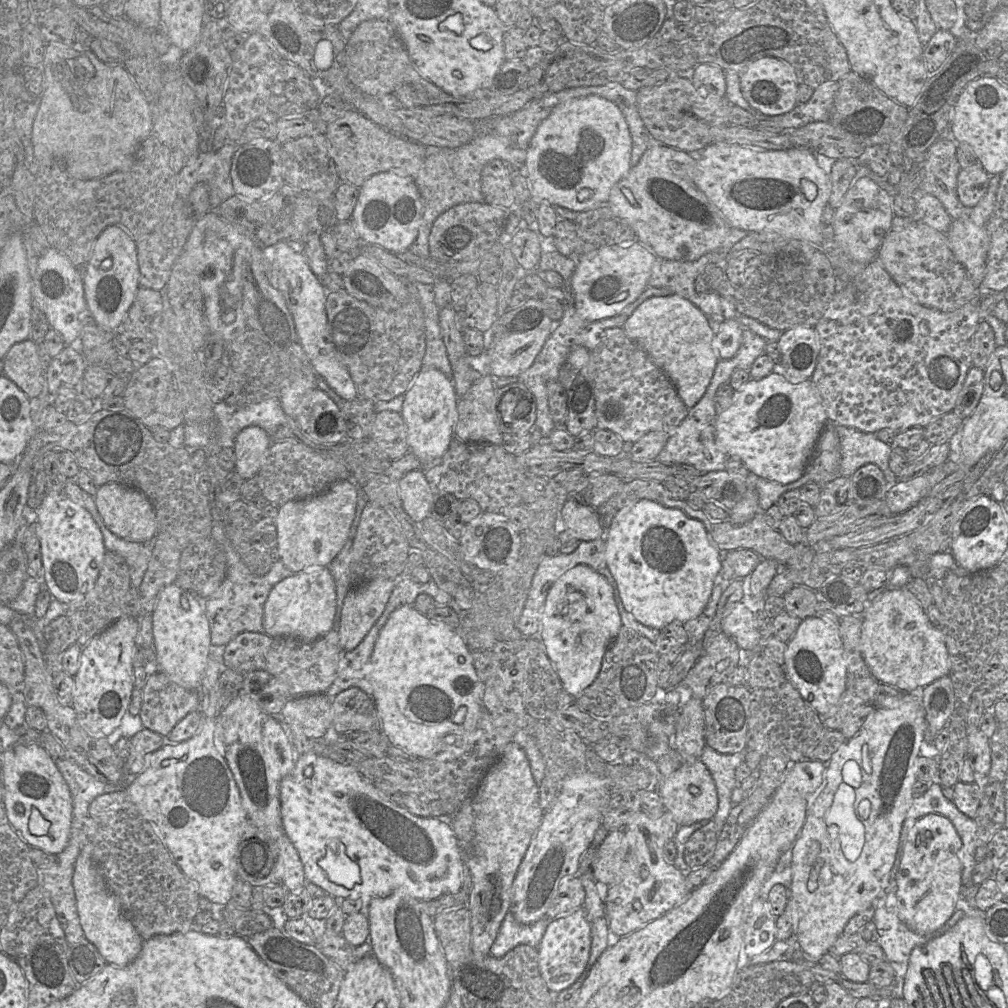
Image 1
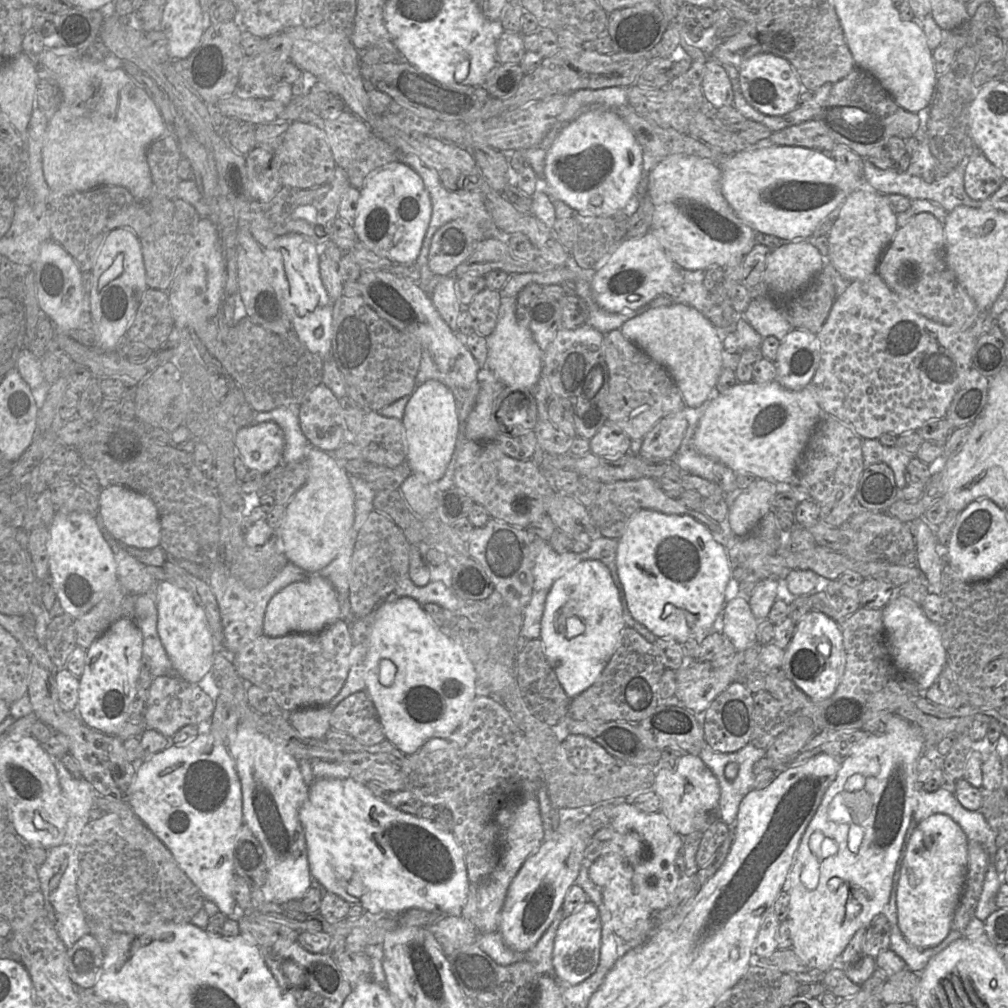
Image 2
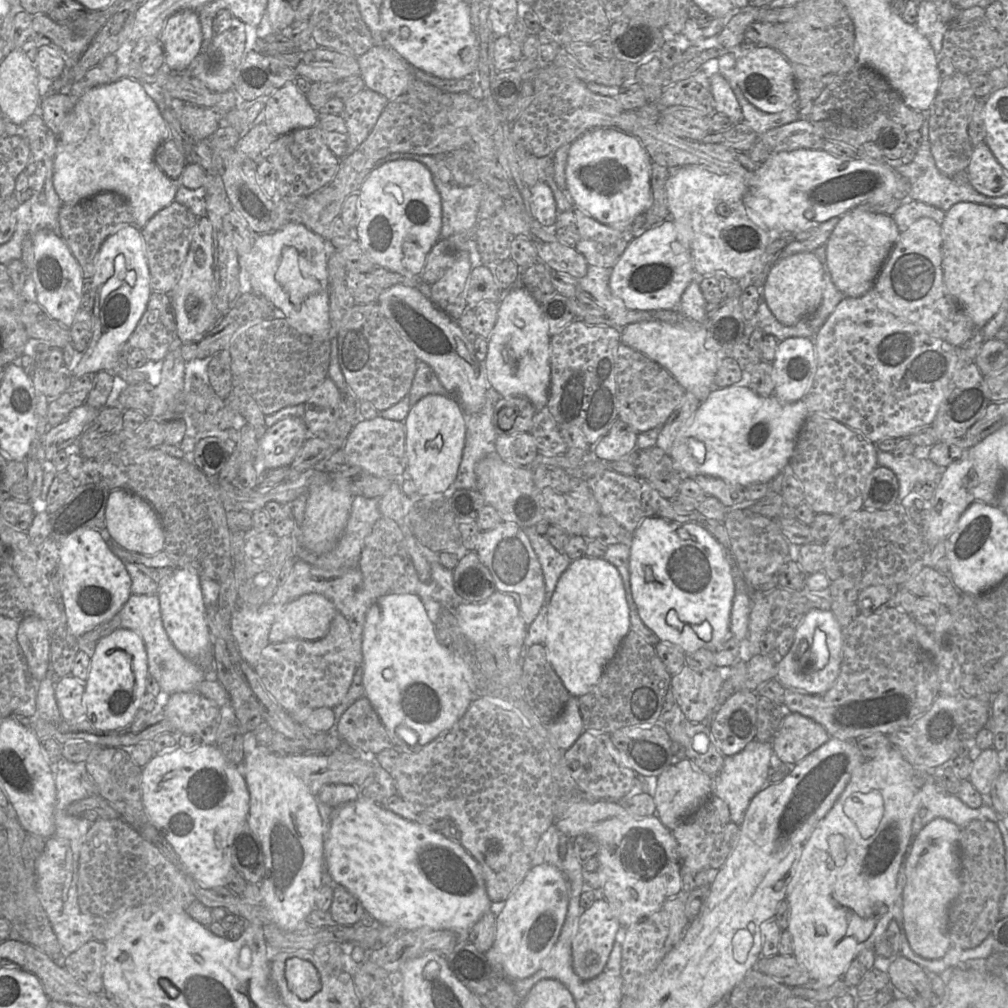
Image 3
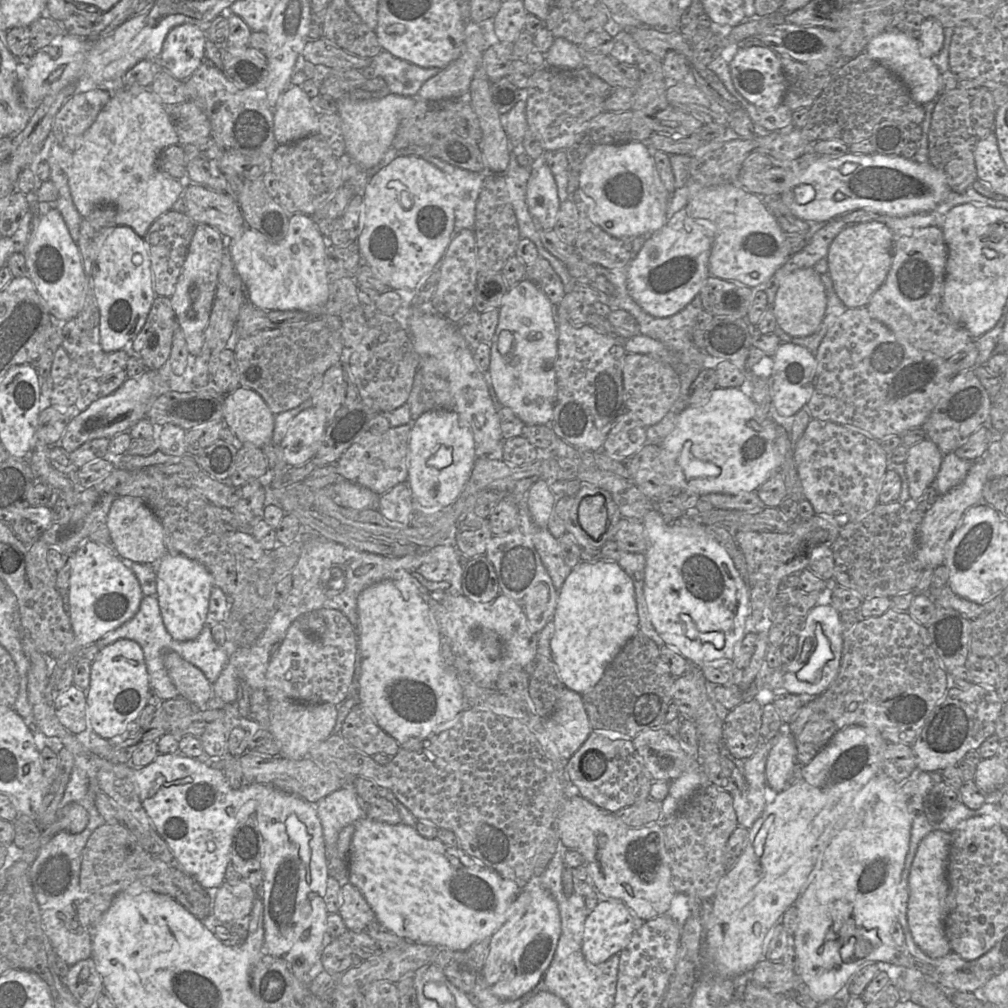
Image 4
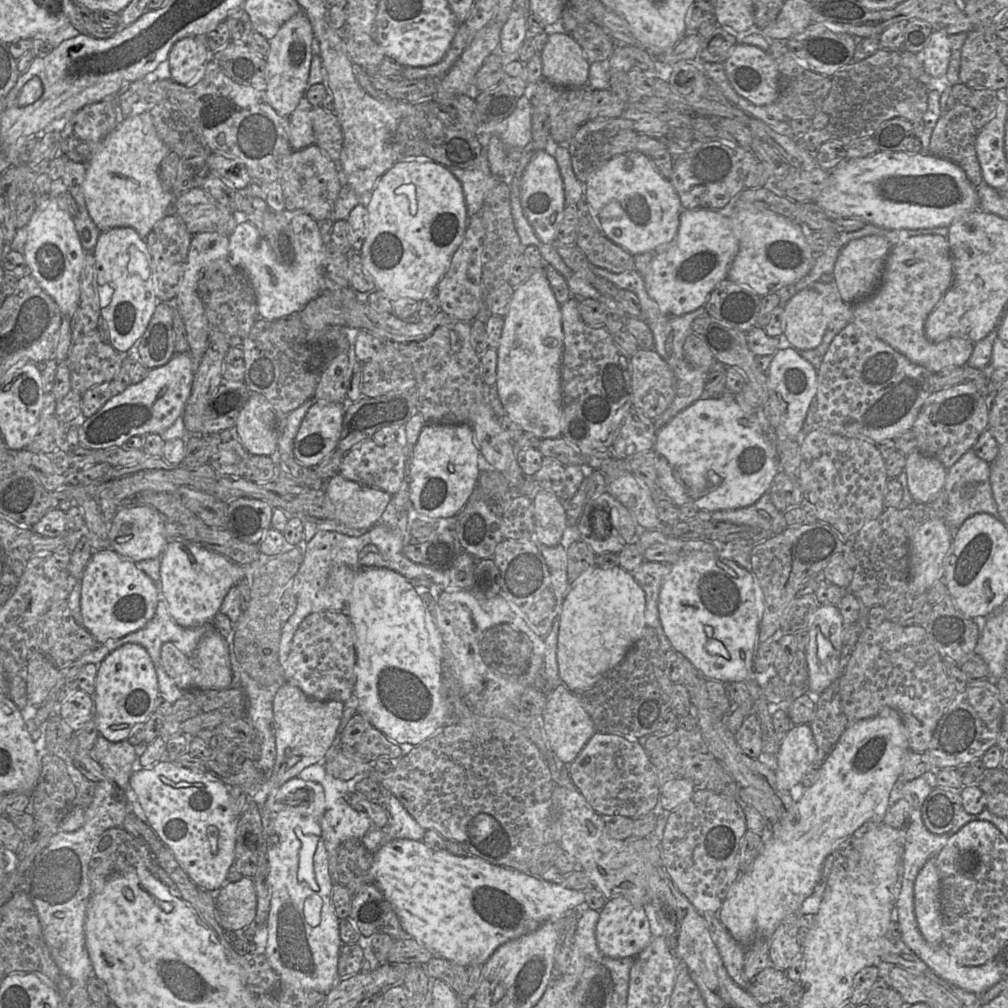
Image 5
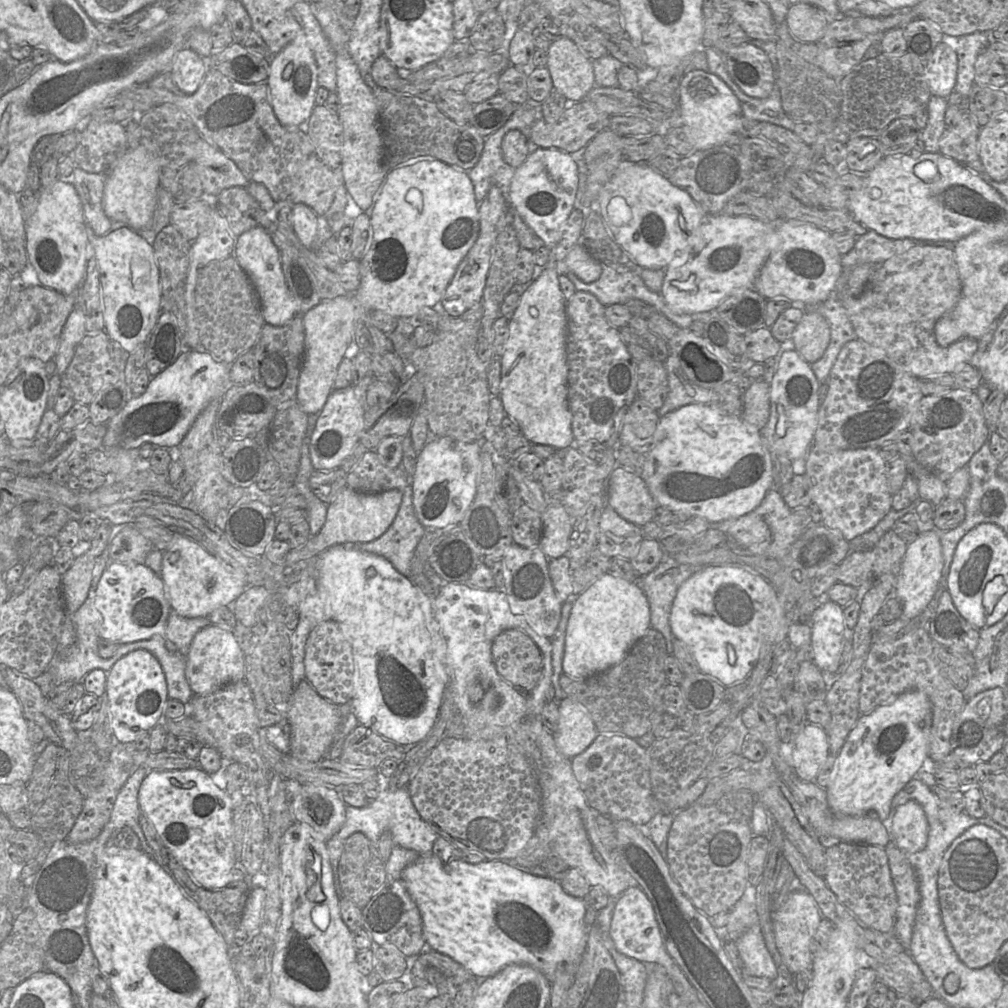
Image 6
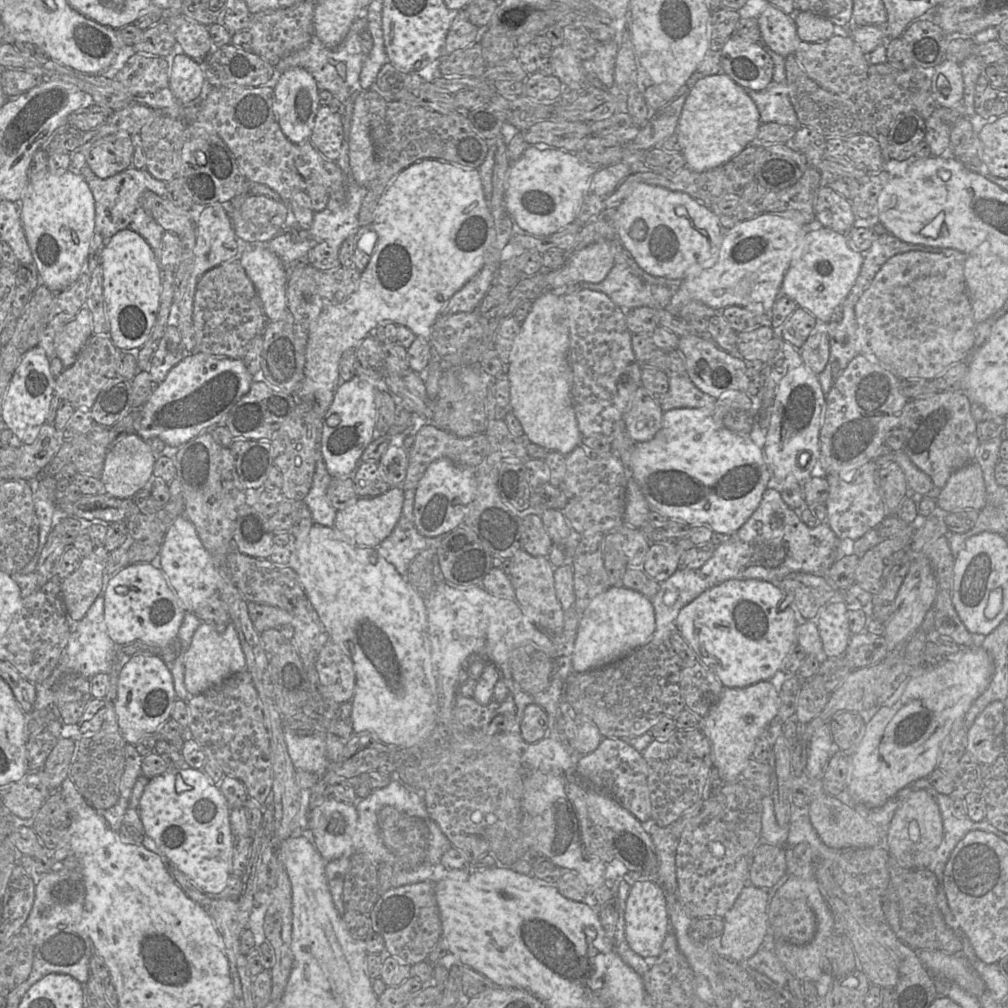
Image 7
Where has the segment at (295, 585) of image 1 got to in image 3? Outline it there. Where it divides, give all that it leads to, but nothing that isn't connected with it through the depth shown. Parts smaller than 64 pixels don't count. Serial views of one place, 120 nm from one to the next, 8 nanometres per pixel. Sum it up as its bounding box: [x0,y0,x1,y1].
[269,593,336,643]

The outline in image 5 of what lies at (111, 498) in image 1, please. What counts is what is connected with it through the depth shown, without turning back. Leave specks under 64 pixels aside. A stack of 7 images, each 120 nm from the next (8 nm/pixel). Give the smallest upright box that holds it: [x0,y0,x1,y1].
[108,507,168,563]

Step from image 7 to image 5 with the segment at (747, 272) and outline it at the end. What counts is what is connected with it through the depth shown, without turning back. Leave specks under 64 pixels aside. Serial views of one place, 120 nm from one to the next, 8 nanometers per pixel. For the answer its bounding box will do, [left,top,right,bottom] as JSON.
[643,209,739,316]

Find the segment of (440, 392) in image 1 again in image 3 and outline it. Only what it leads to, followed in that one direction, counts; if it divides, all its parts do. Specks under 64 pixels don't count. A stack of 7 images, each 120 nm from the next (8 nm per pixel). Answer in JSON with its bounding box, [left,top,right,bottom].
[405,394,466,495]

